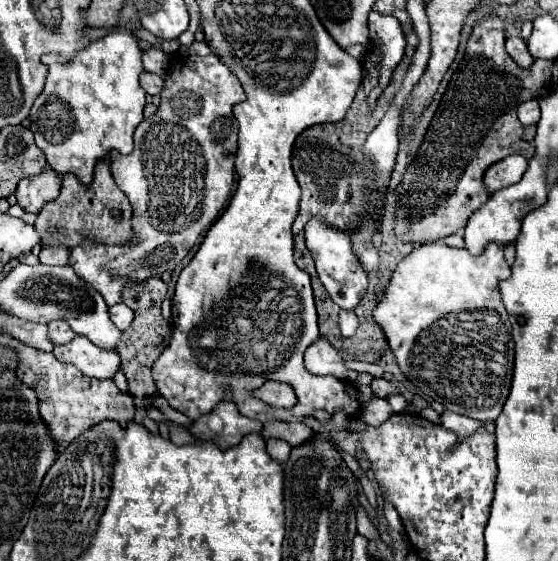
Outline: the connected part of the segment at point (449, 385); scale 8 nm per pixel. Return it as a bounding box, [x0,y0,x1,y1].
[373,241,513,421]

